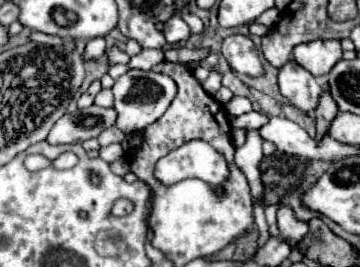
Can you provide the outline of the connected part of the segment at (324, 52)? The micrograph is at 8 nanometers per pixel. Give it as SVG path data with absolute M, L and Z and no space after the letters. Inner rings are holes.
M310 41L294 47L294 61L314 77L326 75L342 59L340 41Z

